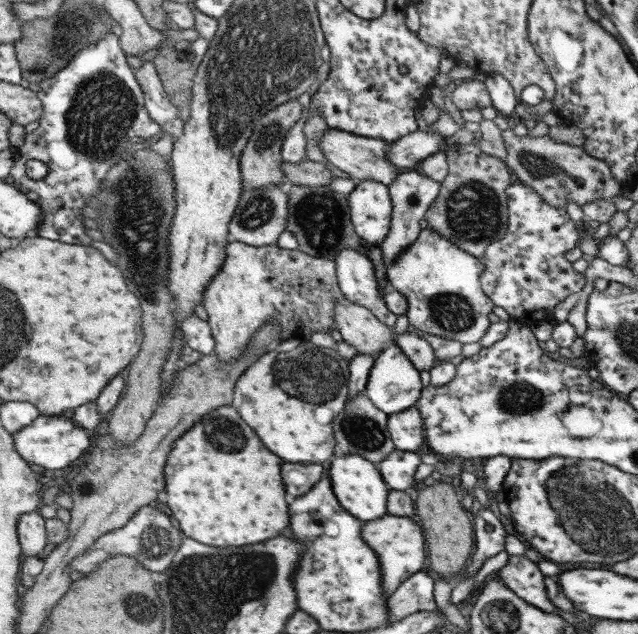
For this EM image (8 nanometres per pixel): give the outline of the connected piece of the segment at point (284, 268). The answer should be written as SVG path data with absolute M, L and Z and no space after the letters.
M239 241L228 242L226 251L222 271L214 276L206 288L203 299L207 319L217 339L217 363L233 362L238 359L249 348L261 327L268 322L280 322L283 325L283 339L275 341L269 347L269 351L277 348L284 340L307 339L314 331L327 333L328 329L339 329L335 320L335 305L344 296L344 292L339 286L336 261L308 255L300 249L286 249L280 245L254 247Z

